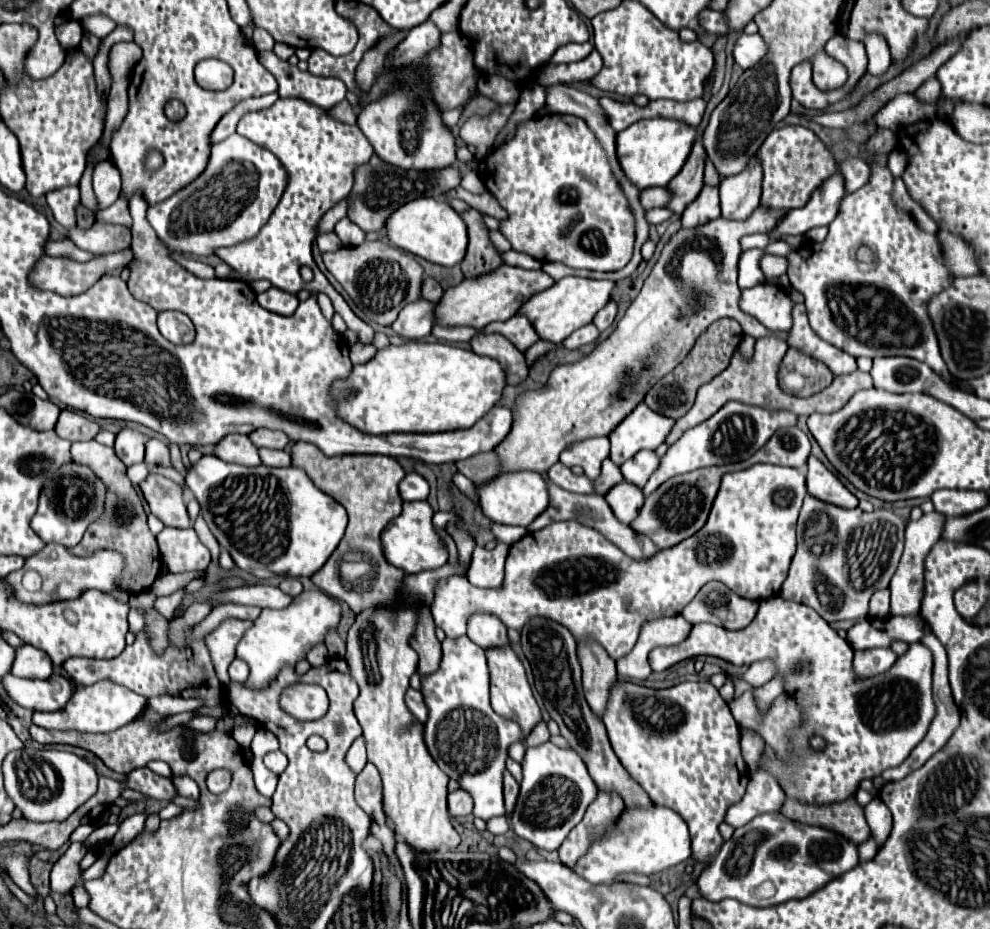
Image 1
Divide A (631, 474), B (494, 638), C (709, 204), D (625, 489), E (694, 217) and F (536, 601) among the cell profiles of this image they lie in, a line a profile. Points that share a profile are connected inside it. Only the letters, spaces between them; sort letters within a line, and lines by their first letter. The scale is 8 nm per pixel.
A
B
C E
D
F

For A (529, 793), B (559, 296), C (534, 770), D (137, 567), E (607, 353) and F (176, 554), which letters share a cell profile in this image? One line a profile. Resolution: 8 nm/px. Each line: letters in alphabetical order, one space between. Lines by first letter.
A C
B
D
E
F

